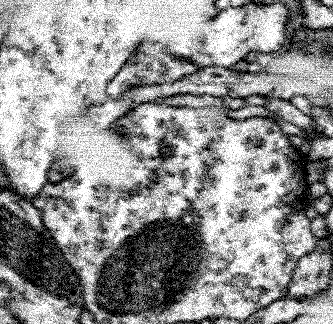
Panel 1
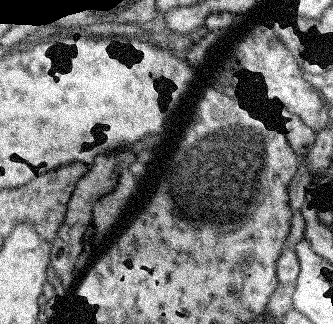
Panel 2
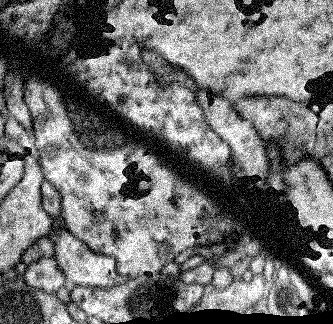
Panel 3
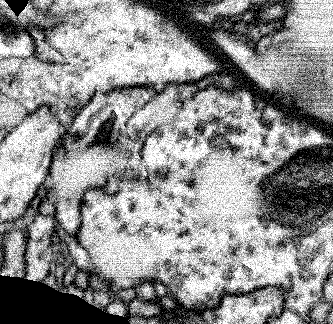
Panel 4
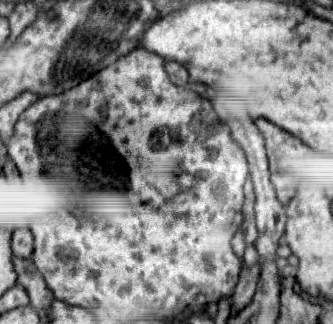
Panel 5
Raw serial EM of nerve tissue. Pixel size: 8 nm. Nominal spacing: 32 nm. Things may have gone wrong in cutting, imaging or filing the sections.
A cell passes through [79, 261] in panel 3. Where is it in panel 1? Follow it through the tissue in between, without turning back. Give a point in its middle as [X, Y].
[314, 271]

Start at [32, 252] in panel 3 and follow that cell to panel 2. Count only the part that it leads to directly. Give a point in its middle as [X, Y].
[294, 321]

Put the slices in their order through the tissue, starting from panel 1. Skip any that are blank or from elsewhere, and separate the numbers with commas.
1, 5, 2, 4, 3

